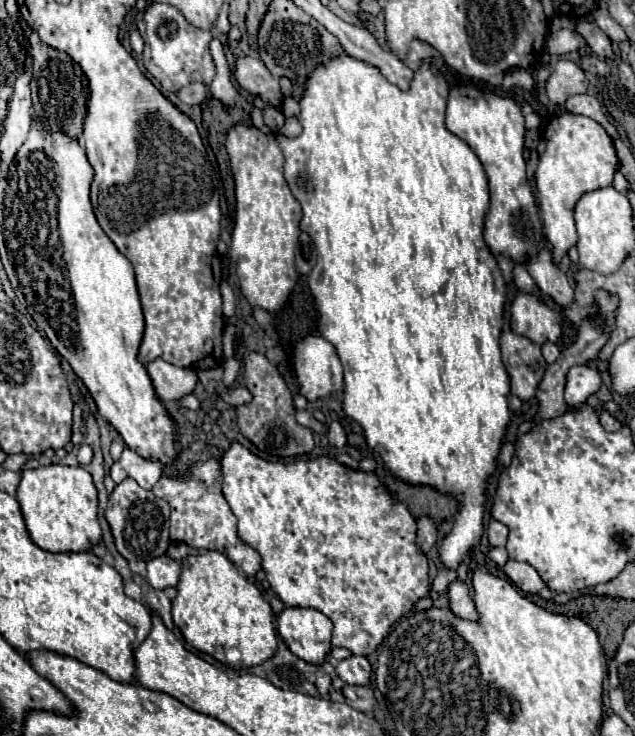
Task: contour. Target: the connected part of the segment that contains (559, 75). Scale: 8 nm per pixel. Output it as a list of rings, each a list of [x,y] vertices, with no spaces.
[[[560,60],[546,82],[546,94],[552,104],[562,106],[574,94],[586,94],[588,80],[582,68],[572,60]]]

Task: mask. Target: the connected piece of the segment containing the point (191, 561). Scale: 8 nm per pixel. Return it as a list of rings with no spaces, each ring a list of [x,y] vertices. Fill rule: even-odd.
[[[208,550],[204,554],[190,554],[182,560],[182,574],[176,586],[178,594],[172,600],[174,624],[182,630],[186,642],[196,650],[215,658],[217,645],[223,648],[225,664],[232,669],[250,669],[262,664],[276,652],[276,628],[274,612],[270,604],[262,598],[260,590],[218,550]]]

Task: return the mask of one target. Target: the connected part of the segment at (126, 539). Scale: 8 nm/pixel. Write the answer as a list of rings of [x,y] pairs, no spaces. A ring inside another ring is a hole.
[[[126,478],[124,482],[120,482],[116,486],[116,490],[110,494],[110,502],[108,502],[108,508],[106,508],[106,520],[112,528],[118,552],[126,560],[138,558],[138,560],[144,560],[144,562],[166,554],[168,544],[170,544],[168,514],[170,514],[170,506],[162,498],[154,496],[150,490],[140,488],[136,484],[136,480]]]

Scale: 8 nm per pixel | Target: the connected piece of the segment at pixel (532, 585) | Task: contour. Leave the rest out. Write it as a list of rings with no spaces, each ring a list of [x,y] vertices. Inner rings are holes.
[[[508,560],[506,566],[502,568],[504,574],[514,582],[516,588],[520,588],[526,594],[538,594],[546,584],[542,582],[540,574],[528,564],[528,562],[518,562],[518,560]]]

